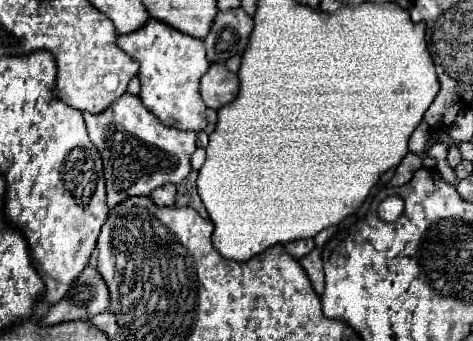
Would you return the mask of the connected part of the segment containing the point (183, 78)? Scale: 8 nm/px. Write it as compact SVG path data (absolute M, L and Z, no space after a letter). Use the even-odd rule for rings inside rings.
M148 19L138 31L118 35L116 43L124 53L140 63L140 99L158 121L186 131L202 131L208 125L204 113L206 105L198 93L200 77L210 69L202 39L188 37L158 19Z

